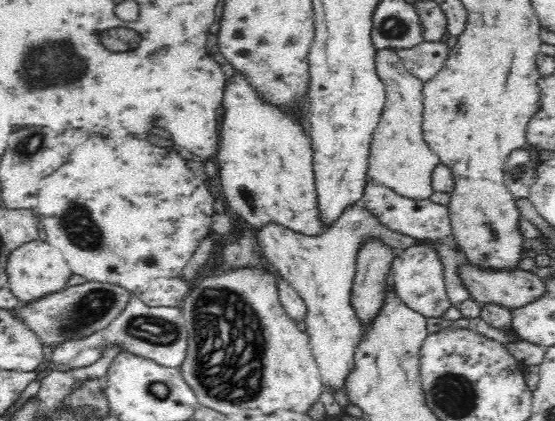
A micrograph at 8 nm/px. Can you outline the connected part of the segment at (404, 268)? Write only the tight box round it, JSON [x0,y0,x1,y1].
[391,240,453,317]

